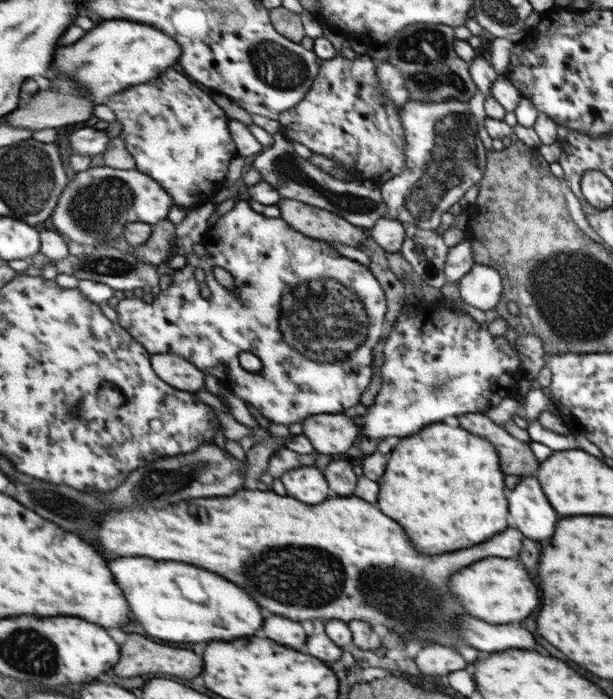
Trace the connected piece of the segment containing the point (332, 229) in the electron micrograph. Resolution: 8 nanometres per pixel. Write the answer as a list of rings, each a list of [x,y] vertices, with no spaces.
[[[280,198],[275,206],[279,209],[279,218],[286,221],[291,228],[294,228],[297,232],[302,233],[306,237],[317,239],[320,241],[326,241],[327,243],[334,244],[345,244],[347,246],[356,248],[357,250],[363,251],[364,254],[369,258],[370,264],[368,268],[374,276],[378,279],[378,283],[383,288],[386,297],[386,318],[385,326],[382,327],[382,336],[378,340],[378,349],[385,343],[385,337],[389,335],[389,329],[395,321],[395,317],[399,316],[401,308],[403,306],[403,298],[405,298],[405,292],[407,291],[403,284],[391,273],[388,264],[385,259],[384,250],[374,241],[374,238],[370,235],[370,230],[359,225],[351,226],[350,221],[346,221],[335,213],[327,212],[322,208],[317,208],[303,201],[291,200],[288,198]]]

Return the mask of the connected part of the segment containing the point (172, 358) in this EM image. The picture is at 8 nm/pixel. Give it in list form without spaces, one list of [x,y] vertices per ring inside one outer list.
[[[150,354],[150,364],[159,379],[183,392],[195,393],[203,389],[205,376],[198,367],[177,354]]]

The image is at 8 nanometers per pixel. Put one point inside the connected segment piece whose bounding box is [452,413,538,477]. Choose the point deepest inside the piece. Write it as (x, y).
(518, 459)

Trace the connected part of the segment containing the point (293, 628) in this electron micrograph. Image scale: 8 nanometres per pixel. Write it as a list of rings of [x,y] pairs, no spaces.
[[[269,616],[267,624],[263,624],[263,634],[269,640],[275,640],[277,644],[289,646],[297,652],[303,652],[303,644],[305,644],[305,634],[301,630],[301,626],[293,620],[287,620],[283,616]]]

